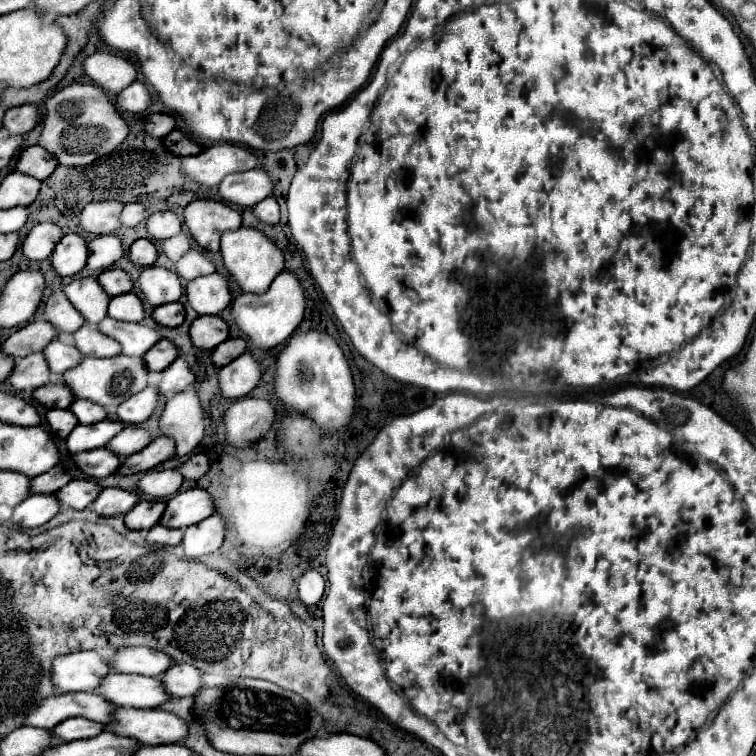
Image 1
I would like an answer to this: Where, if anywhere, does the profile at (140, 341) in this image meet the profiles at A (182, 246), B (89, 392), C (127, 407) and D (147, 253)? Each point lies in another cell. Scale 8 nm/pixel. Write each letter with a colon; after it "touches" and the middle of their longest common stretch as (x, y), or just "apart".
A: apart
B: touches (131, 355)
C: apart
D: apart

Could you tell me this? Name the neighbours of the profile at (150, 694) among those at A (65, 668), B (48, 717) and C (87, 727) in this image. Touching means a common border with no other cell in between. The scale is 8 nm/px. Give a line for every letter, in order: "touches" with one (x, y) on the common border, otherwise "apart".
A: touches (101, 681)
B: touches (105, 698)
C: apart

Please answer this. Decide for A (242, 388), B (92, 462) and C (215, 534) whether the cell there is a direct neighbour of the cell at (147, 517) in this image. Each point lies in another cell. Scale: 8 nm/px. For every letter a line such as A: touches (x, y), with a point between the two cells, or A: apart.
A: apart
B: apart
C: apart

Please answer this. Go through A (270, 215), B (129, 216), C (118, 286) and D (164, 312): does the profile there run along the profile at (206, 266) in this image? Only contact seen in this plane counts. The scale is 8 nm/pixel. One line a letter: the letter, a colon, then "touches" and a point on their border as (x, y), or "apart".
A: apart
B: apart
C: apart
D: apart

